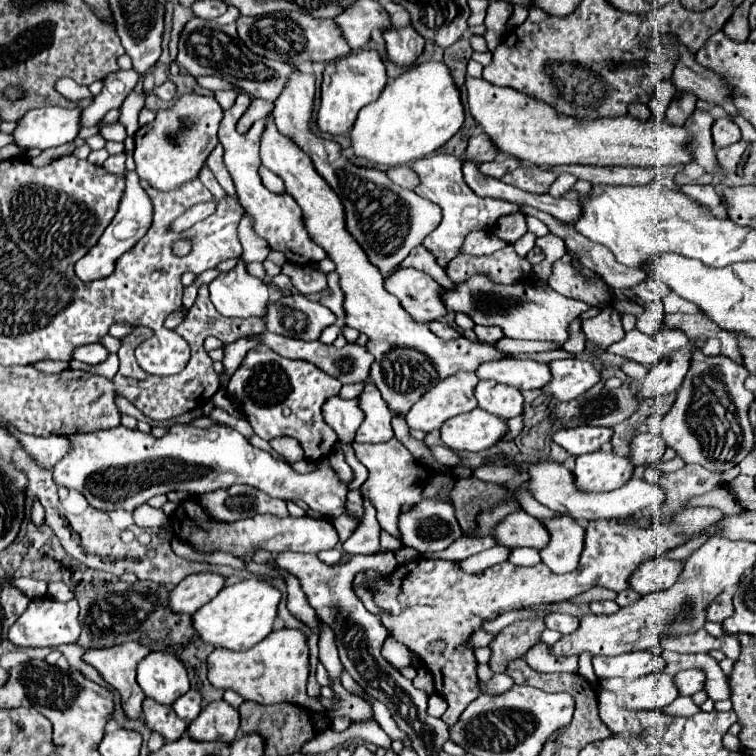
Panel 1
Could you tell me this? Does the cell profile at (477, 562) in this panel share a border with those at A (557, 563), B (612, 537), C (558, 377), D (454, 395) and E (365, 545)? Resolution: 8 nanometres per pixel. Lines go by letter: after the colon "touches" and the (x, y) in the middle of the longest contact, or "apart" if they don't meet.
A: apart
B: touches (464, 571)
C: apart
D: apart
E: apart

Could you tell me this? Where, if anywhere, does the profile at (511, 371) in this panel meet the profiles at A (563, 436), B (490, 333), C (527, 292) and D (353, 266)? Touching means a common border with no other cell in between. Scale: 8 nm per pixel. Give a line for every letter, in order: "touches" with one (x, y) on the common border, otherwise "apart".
A: apart
B: apart
C: apart
D: touches (489, 360)

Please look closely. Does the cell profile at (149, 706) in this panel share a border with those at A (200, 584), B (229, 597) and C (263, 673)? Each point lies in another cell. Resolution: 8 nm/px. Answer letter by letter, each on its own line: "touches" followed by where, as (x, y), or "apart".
A: apart
B: apart
C: apart

